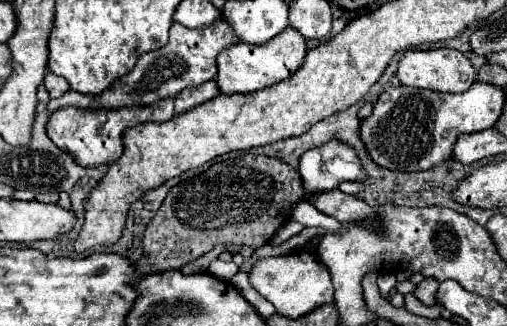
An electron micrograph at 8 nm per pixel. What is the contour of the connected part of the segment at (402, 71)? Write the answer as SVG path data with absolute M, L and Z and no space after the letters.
M438 48L438 50L408 50L398 66L398 78L404 86L428 88L438 92L464 92L476 80L476 70L472 62L458 50Z

